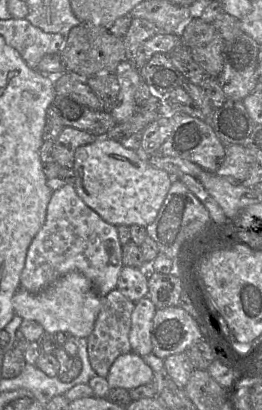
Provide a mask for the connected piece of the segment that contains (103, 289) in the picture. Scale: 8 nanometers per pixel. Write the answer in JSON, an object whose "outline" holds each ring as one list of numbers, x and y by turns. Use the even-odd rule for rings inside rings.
{"outline":[[66,184,51,194,45,222,28,247,20,284,25,290,38,293,67,273,80,272,104,297,117,288,123,266,117,227,104,221,84,203,73,185]]}

